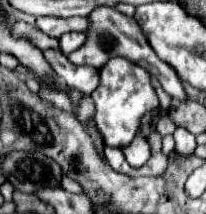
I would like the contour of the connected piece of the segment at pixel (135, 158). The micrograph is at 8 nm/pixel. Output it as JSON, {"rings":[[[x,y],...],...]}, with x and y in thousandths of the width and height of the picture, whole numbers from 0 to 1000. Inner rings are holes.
{"rings":[[[655,645],[626,682],[597,692],[597,720],[636,757],[636,776],[694,776],[714,738],[733,738],[733,692],[704,645]]]}

